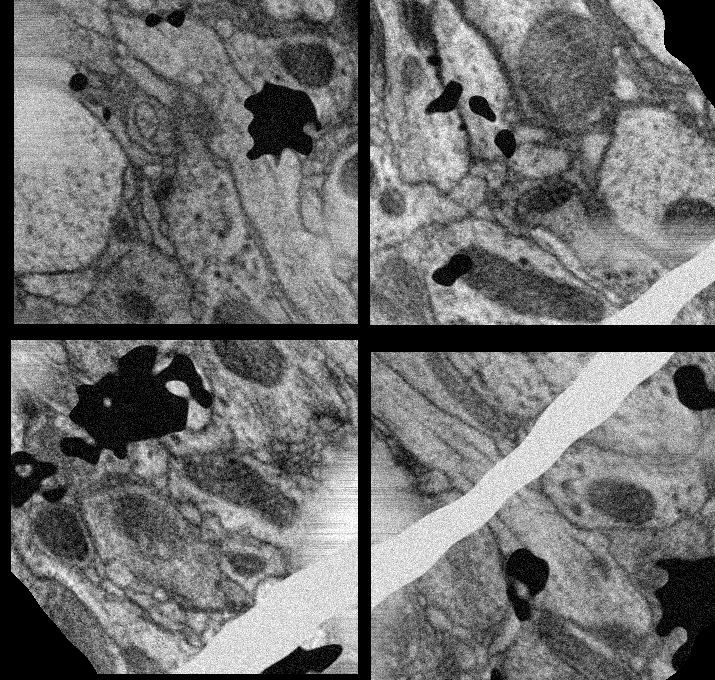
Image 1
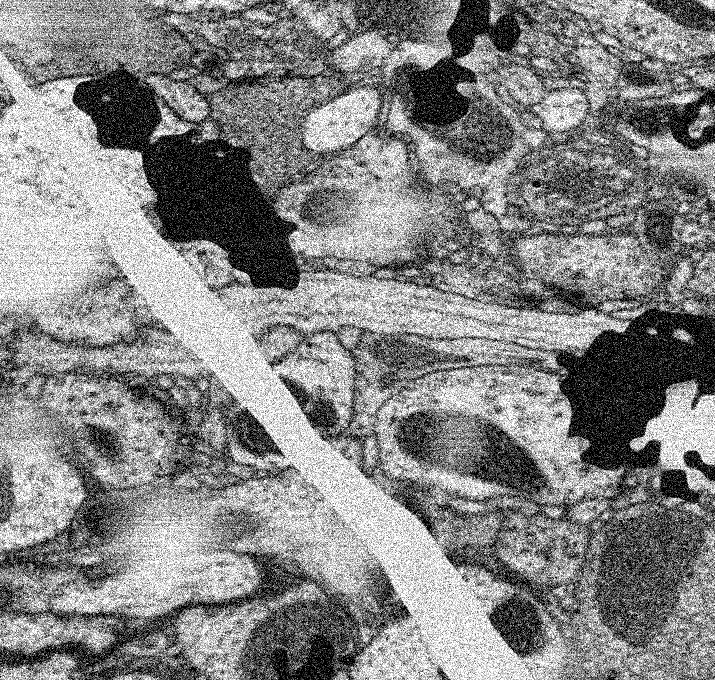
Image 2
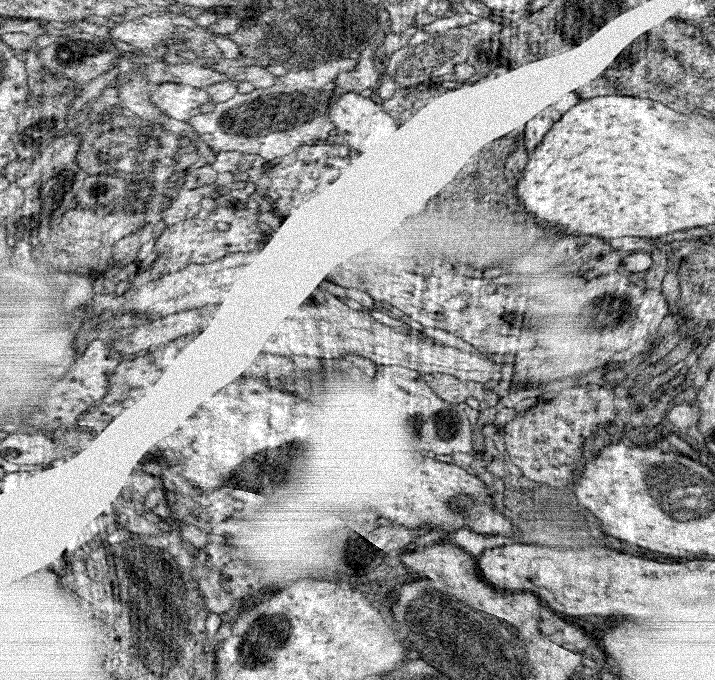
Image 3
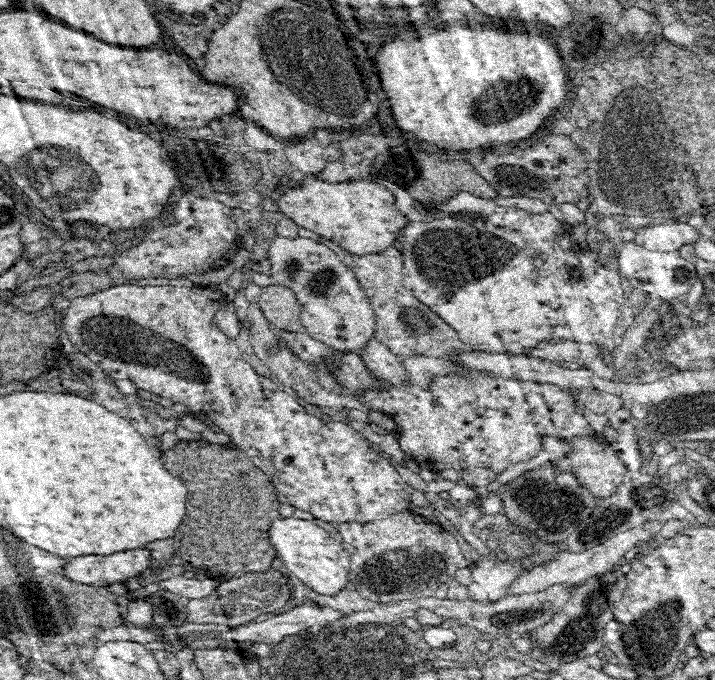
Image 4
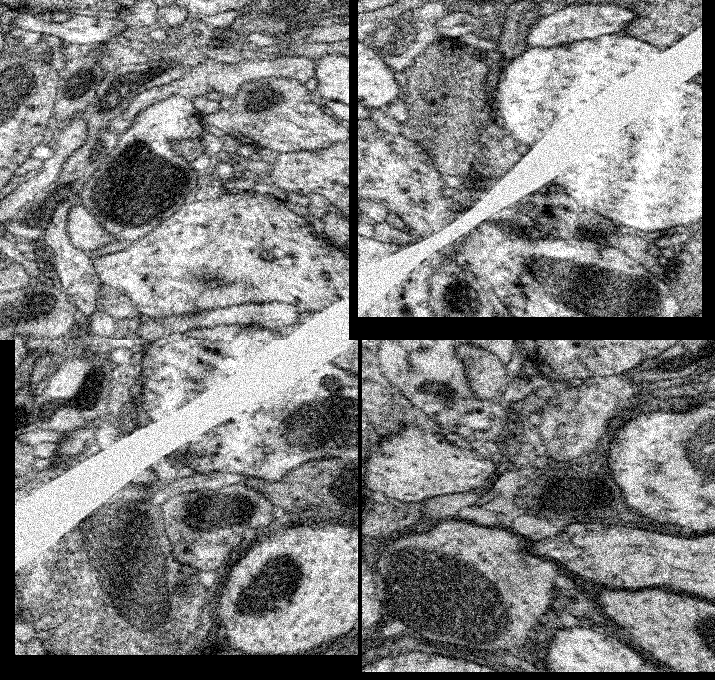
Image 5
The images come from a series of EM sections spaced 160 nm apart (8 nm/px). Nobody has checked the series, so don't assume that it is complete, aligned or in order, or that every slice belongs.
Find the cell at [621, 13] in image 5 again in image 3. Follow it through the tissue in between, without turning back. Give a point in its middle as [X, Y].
[548, 114]

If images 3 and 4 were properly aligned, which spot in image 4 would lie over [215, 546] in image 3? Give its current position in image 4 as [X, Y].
[551, 191]

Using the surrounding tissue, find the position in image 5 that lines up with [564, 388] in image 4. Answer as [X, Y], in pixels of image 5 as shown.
[144, 313]

